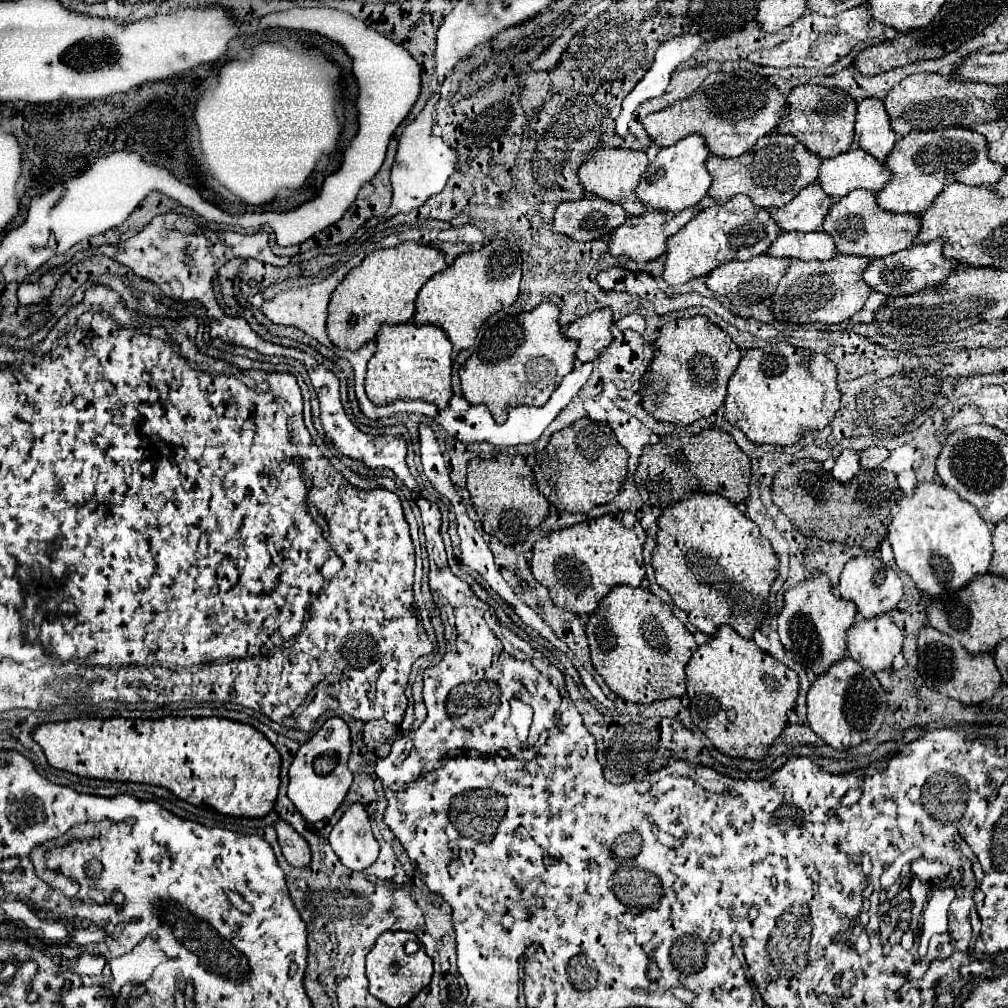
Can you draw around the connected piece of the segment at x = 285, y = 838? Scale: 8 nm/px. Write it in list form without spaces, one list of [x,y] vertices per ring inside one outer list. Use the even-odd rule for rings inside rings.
[[[278,821],[274,827],[276,827],[278,843],[282,847],[282,855],[286,857],[286,861],[294,867],[306,867],[312,859],[306,839],[298,835],[294,827],[290,827],[286,821]]]

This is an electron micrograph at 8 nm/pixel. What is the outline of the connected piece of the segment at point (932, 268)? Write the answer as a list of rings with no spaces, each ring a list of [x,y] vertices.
[[[942,241],[928,243],[928,245],[912,245],[898,253],[892,253],[882,259],[874,259],[866,271],[862,273],[862,281],[868,283],[874,291],[880,291],[888,297],[892,295],[912,295],[914,291],[922,291],[924,287],[940,285],[952,271],[956,263],[942,259]]]

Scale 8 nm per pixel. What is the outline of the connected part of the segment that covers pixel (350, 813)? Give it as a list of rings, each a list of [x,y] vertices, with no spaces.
[[[354,803],[334,825],[328,841],[338,859],[352,871],[364,871],[378,857],[378,841],[372,835],[370,817],[364,805]]]

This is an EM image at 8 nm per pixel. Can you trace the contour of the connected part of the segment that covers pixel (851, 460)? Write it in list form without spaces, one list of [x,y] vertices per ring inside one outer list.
[[[842,451],[842,455],[836,459],[836,465],[832,469],[832,475],[840,483],[848,483],[858,471],[860,471],[858,453],[856,451]]]

